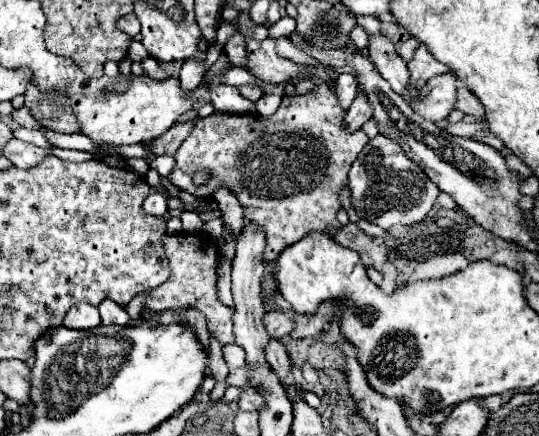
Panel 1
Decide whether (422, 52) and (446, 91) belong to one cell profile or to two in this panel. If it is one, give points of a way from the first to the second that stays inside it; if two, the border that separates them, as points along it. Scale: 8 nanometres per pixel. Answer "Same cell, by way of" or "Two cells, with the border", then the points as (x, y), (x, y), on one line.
Two cells, with the border (421, 89), (428, 83), (428, 80), (431, 80), (436, 76), (441, 76), (442, 74), (447, 74), (451, 71)

